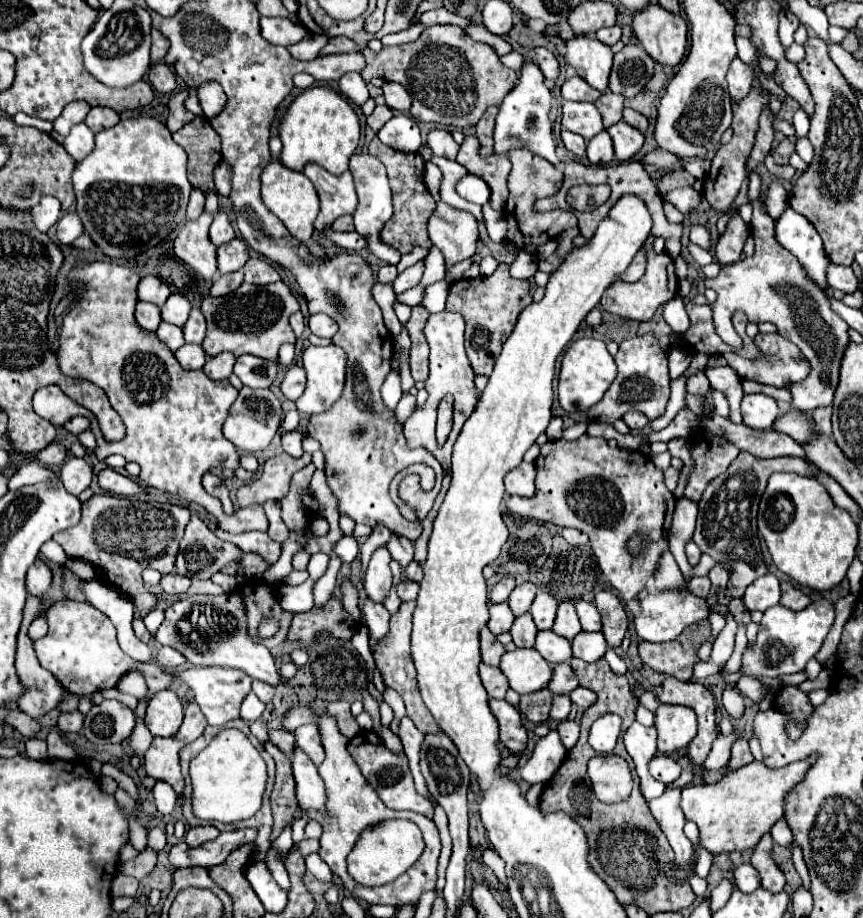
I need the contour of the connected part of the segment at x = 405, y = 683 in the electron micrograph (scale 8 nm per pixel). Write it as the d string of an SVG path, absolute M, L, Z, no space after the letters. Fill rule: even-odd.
M401 602L399 610L395 614L391 614L389 632L371 650L373 650L373 658L375 658L375 664L381 672L381 678L385 682L385 686L389 686L389 688L393 688L401 694L401 698L407 706L407 716L415 722L415 726L421 732L437 734L437 732L441 732L441 728L435 722L435 718L431 718L427 706L421 700L421 694L419 694L419 688L417 688L417 682L415 682L415 668L413 668L413 662L411 662L409 634L411 634L411 614L413 614L413 610L415 610L415 602Z

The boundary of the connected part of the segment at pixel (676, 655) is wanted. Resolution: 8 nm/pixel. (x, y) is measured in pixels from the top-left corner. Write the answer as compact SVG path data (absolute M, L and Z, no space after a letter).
M701 620L689 626L675 642L639 644L639 656L653 670L688 681L692 678L694 665L700 660L698 649L710 635L709 620Z

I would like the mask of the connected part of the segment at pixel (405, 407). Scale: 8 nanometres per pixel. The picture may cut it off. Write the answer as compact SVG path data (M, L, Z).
M403 394L403 398L401 398L399 404L397 404L395 418L397 418L401 424L405 424L407 418L413 414L413 410L415 410L415 396L411 396L411 394Z

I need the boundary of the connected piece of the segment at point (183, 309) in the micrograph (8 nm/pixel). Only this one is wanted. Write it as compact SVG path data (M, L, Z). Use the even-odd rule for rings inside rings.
M171 294L167 298L167 302L161 306L161 318L169 324L175 324L175 326L183 326L189 318L189 310L191 310L191 304L185 296L181 294Z

